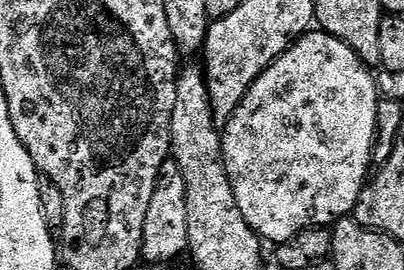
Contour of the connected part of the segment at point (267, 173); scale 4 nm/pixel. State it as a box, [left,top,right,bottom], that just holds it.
[222,29,382,245]

